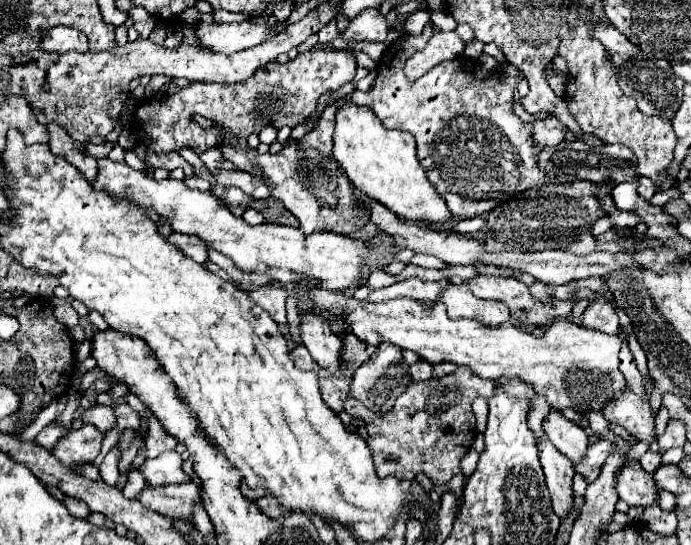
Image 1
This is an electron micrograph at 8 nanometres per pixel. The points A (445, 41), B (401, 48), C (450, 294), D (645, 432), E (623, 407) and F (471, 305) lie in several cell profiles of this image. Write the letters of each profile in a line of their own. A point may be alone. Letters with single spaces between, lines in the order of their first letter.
A
B
C F
D E

